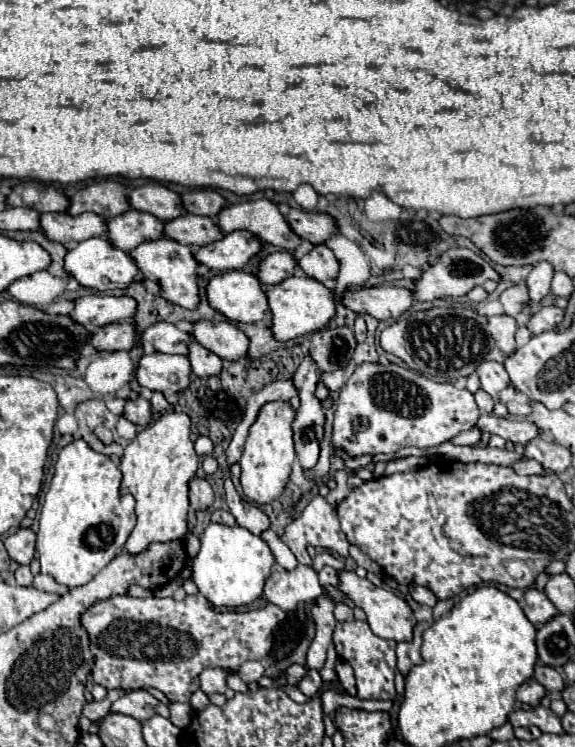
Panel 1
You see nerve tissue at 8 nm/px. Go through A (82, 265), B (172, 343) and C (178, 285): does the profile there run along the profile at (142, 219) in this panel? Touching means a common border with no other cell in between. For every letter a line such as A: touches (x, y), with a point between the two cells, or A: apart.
A: touches (115, 246)
B: apart
C: touches (146, 241)

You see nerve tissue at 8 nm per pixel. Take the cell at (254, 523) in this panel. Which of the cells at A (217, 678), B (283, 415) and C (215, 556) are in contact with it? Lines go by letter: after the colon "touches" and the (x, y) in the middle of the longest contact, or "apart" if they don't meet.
A: apart
B: touches (251, 501)
C: touches (248, 530)

